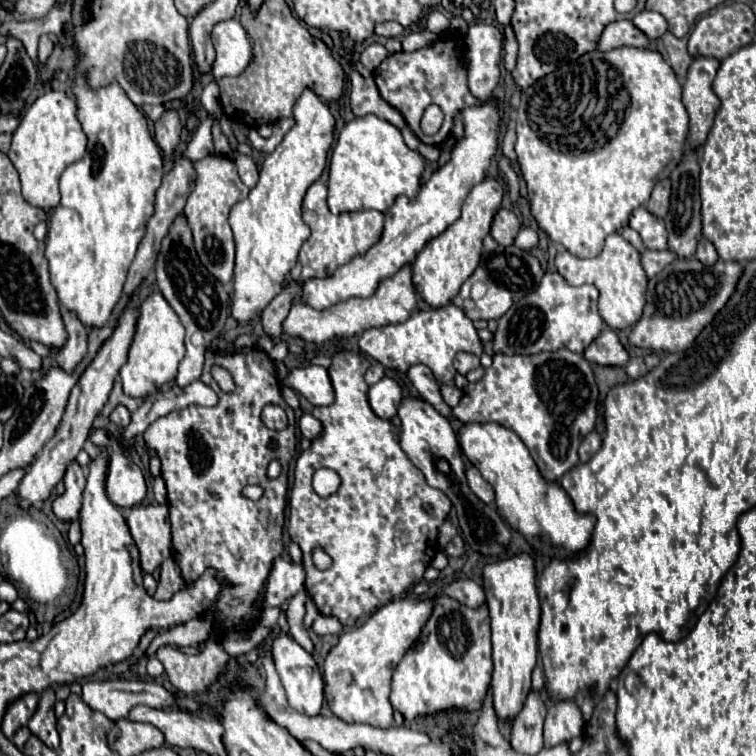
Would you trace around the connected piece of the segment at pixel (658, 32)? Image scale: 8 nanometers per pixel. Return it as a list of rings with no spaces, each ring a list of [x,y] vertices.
[[[644,10],[640,14],[634,16],[634,26],[640,28],[650,40],[654,38],[660,38],[664,32],[668,32],[668,22],[664,20],[664,16],[660,16],[658,12],[650,12],[650,10]]]

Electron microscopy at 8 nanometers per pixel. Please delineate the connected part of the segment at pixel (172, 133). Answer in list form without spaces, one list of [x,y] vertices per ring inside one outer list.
[[[168,110],[158,122],[156,122],[156,134],[154,140],[158,148],[164,152],[164,156],[174,156],[178,144],[180,144],[180,118],[176,110]]]

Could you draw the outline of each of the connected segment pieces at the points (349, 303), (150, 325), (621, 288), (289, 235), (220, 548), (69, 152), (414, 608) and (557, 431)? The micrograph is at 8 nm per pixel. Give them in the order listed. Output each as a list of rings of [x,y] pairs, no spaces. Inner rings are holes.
[[[406,266],[392,278],[386,278],[380,284],[378,292],[370,298],[350,298],[350,300],[338,302],[336,306],[330,306],[328,310],[322,310],[322,312],[310,308],[304,302],[294,304],[290,308],[290,314],[288,314],[286,322],[282,324],[282,328],[286,330],[288,336],[300,336],[300,338],[304,338],[308,342],[316,342],[316,344],[330,340],[334,336],[360,336],[364,330],[374,328],[374,326],[404,322],[416,308],[416,300],[418,300],[418,296],[412,286],[412,272]]]
[[[152,290],[138,306],[136,332],[128,350],[128,360],[120,368],[120,380],[124,386],[124,394],[134,398],[144,398],[156,392],[162,384],[176,378],[178,364],[184,358],[184,326],[180,324],[176,312],[168,308],[160,290]]]
[[[610,234],[606,238],[604,250],[588,260],[576,258],[570,252],[556,254],[556,268],[558,272],[568,280],[570,286],[582,286],[582,284],[594,284],[600,292],[598,298],[598,312],[602,320],[614,328],[624,330],[632,328],[636,320],[640,320],[646,304],[646,286],[648,278],[644,276],[644,268],[640,264],[640,252],[626,240],[622,234]]]
[[[310,88],[296,100],[292,116],[294,126],[276,150],[266,156],[258,184],[250,190],[248,198],[238,202],[230,212],[230,226],[236,242],[232,316],[240,324],[250,322],[274,296],[280,294],[284,276],[298,262],[298,250],[310,236],[310,228],[302,220],[302,200],[306,190],[326,168],[336,120],[330,106]]]
[[[250,348],[248,352],[232,352],[232,354],[220,354],[206,350],[206,364],[202,370],[202,382],[208,384],[218,394],[218,404],[212,408],[190,404],[184,410],[170,412],[168,416],[158,418],[154,424],[150,424],[144,432],[146,448],[154,450],[162,462],[162,478],[168,488],[168,508],[170,508],[170,524],[172,524],[172,540],[174,540],[174,556],[182,568],[182,576],[186,582],[196,580],[208,566],[216,568],[220,572],[220,580],[228,584],[228,588],[222,592],[218,602],[210,608],[212,612],[218,612],[222,616],[220,624],[216,628],[222,632],[224,628],[236,628],[236,626],[250,626],[252,618],[260,614],[260,596],[264,590],[264,580],[270,572],[272,560],[278,558],[284,552],[282,546],[282,528],[284,528],[284,508],[286,508],[286,472],[288,464],[294,456],[296,436],[294,436],[294,410],[284,402],[280,392],[280,378],[274,366],[274,360],[258,348]],[[220,364],[234,376],[236,388],[232,394],[220,392],[218,384],[210,376],[210,366]],[[266,404],[278,404],[286,410],[288,416],[288,428],[282,432],[272,432],[264,426],[260,420],[260,412]],[[270,442],[276,442],[276,450],[270,448]],[[272,460],[280,460],[282,474],[272,480],[266,474],[266,468]],[[248,484],[262,484],[264,496],[258,502],[252,502],[248,498],[242,498],[242,488]]]
[[[56,90],[38,96],[32,102],[32,106],[24,112],[8,152],[10,162],[18,170],[24,200],[42,210],[56,208],[56,204],[60,202],[60,174],[70,164],[78,162],[84,156],[84,152],[86,136],[80,128],[80,122],[76,120],[76,102],[68,94]]]
[[[432,598],[398,600],[376,610],[364,624],[340,634],[338,644],[324,662],[324,696],[332,714],[348,724],[368,724],[374,728],[392,726],[392,704],[388,700],[390,680],[396,664],[418,640],[424,622],[432,612]]]
[[[562,348],[556,352],[540,352],[534,356],[494,354],[494,362],[490,368],[486,368],[484,378],[468,384],[464,396],[460,398],[460,404],[452,408],[452,416],[456,416],[462,424],[498,422],[514,430],[528,446],[540,474],[548,482],[558,482],[562,474],[566,474],[574,464],[578,464],[578,446],[582,438],[594,430],[596,406],[598,406],[598,386],[594,380],[592,366],[588,364],[588,360],[584,360],[582,354],[574,354]]]

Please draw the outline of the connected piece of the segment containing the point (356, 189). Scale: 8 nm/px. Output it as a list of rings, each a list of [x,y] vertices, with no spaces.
[[[372,114],[354,118],[344,126],[338,136],[336,148],[332,150],[328,206],[334,214],[358,210],[386,212],[398,196],[416,196],[416,192],[420,190],[422,172],[424,158],[420,156],[420,152],[410,150],[404,144],[398,128]]]

